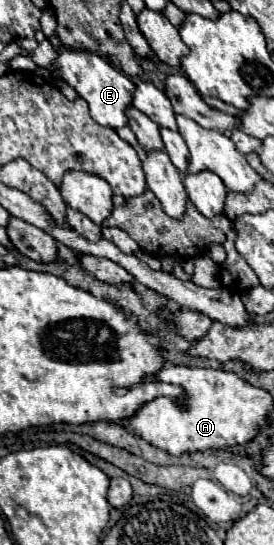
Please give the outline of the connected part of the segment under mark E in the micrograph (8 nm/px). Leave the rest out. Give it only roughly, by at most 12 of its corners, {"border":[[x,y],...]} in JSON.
{"border":[[63,48],[51,68],[91,118],[127,126],[135,82],[103,56]]}

